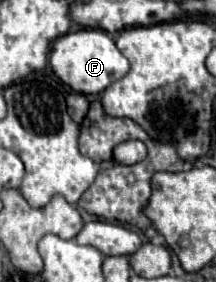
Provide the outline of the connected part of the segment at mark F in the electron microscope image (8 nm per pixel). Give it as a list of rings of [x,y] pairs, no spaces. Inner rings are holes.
[[[78,29],[58,37],[50,53],[50,65],[60,81],[84,95],[102,93],[110,83],[122,79],[130,69],[128,59],[118,51],[114,39],[102,29]]]

